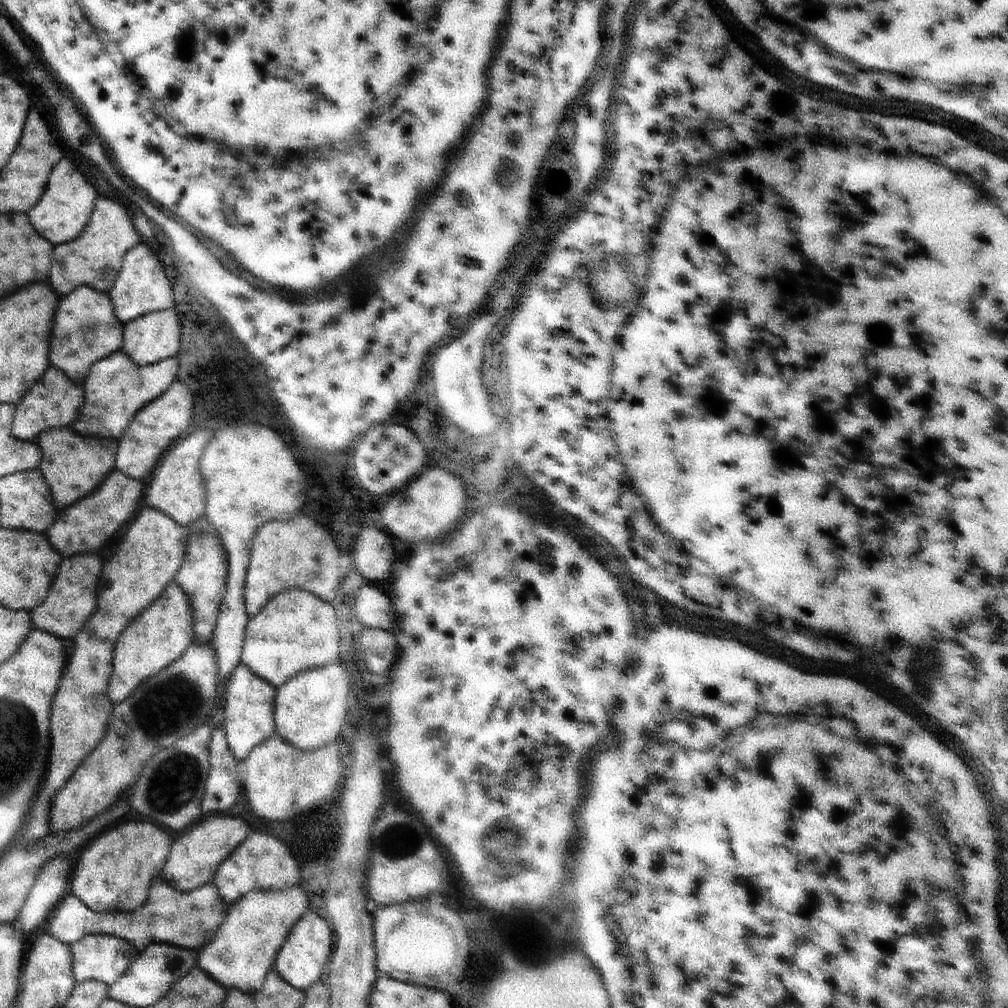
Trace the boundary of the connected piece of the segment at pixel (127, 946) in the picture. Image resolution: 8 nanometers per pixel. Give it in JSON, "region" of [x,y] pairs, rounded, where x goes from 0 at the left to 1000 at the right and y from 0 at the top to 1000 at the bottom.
{"region":[[[87,927],[70,937],[74,971],[113,976],[138,948],[134,938],[116,929]]]}

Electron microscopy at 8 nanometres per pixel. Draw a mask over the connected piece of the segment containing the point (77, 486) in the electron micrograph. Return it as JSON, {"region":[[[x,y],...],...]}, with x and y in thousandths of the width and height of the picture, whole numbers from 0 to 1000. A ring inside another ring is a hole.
{"region":[[[62,424],[41,429],[36,439],[42,446],[40,468],[46,473],[52,492],[55,492],[56,504],[61,507],[89,491],[114,466],[118,444],[116,436],[81,433],[71,424]]]}

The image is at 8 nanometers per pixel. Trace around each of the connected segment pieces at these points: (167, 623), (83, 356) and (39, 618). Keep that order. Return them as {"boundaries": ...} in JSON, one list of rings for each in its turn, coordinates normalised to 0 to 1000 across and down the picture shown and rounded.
{"boundaries":[[[[173,575],[149,602],[131,615],[131,623],[123,627],[119,643],[115,644],[115,671],[111,671],[112,698],[122,696],[145,677],[147,671],[157,669],[167,659],[175,657],[191,636],[190,600],[187,590]]],[[[82,284],[63,294],[63,302],[60,302],[60,313],[56,313],[55,333],[51,340],[52,364],[66,370],[79,383],[95,359],[121,345],[121,327],[125,327],[125,324],[115,313],[110,296],[108,291]]],[[[96,549],[63,553],[63,562],[59,563],[46,597],[32,606],[32,619],[42,627],[52,628],[70,637],[85,621],[90,610],[94,609],[97,585],[95,579],[101,569],[101,563],[103,562]]]]}

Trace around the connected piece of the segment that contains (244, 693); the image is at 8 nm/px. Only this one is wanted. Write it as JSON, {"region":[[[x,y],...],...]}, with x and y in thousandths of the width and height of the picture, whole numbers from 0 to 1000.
{"region":[[[238,658],[228,670],[220,700],[222,712],[219,719],[226,742],[234,754],[240,756],[253,740],[275,728],[272,714],[274,686],[270,679],[254,671],[243,659]]]}

